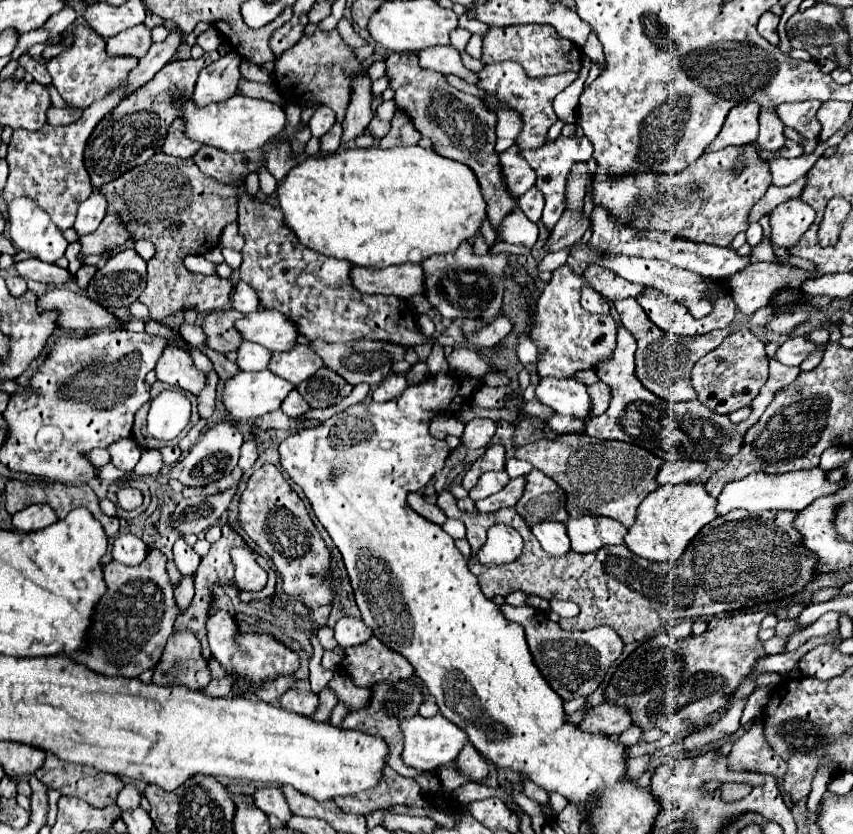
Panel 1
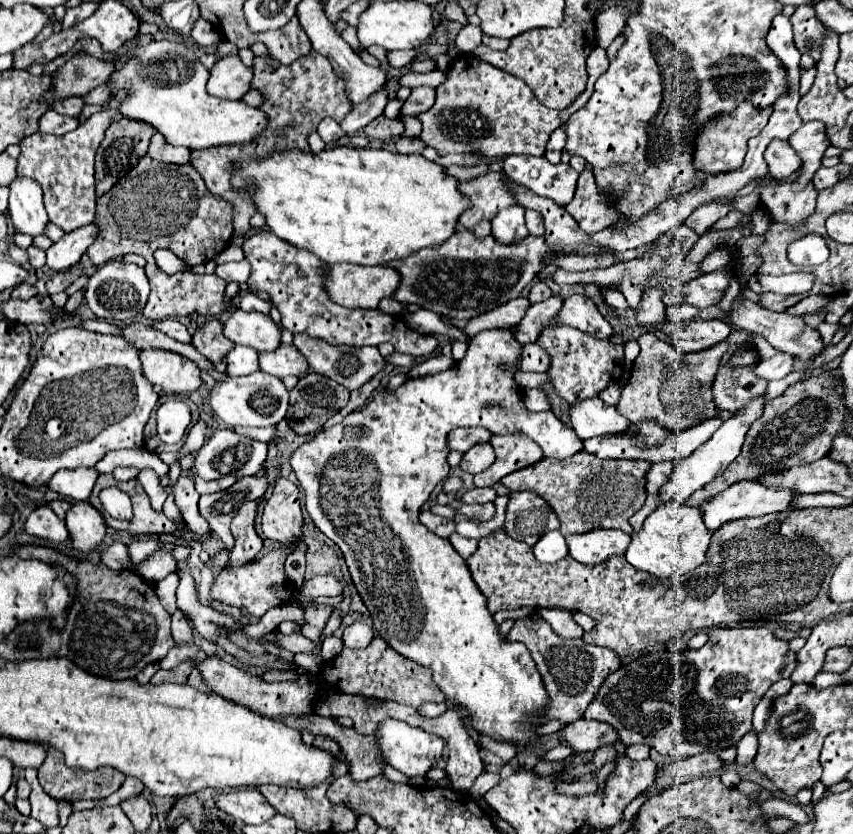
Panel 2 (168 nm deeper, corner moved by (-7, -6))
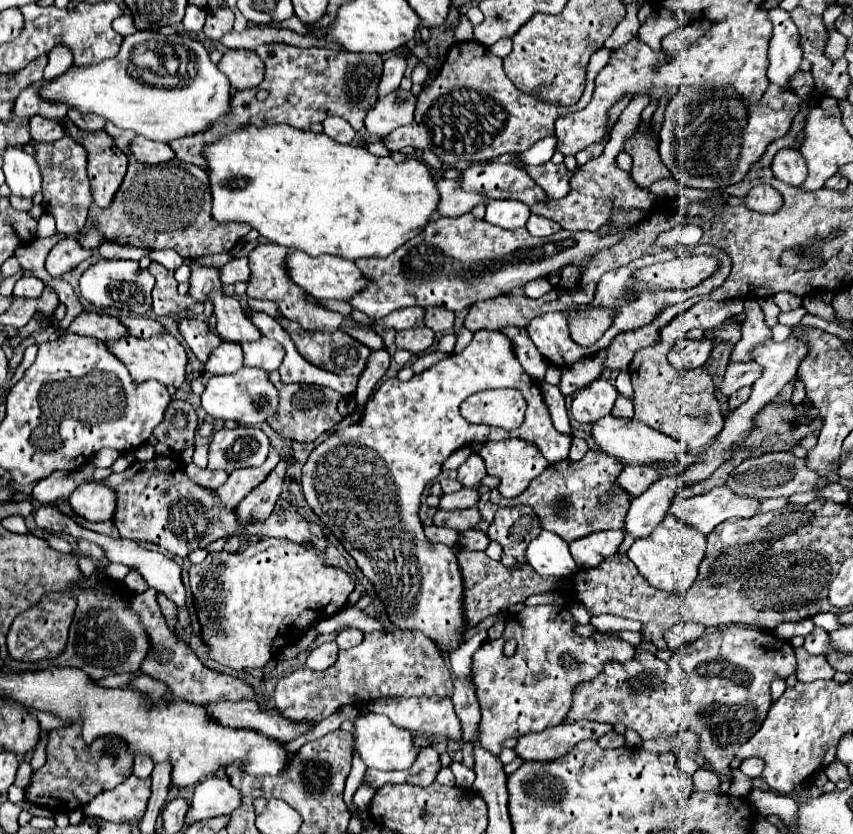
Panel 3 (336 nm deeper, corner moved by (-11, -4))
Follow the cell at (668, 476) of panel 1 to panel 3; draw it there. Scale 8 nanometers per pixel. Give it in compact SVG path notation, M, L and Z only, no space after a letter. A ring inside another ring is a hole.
M627 465L619 475L619 485L633 497L645 493L659 479L659 469L655 465Z

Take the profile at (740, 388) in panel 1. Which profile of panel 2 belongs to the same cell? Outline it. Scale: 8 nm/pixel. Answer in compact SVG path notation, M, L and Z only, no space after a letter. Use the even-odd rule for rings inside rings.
M723 365L715 377L713 397L717 409L727 409L731 413L739 411L751 395L759 395L759 391L767 389L767 381L759 379L753 373L753 365L749 367L729 367Z

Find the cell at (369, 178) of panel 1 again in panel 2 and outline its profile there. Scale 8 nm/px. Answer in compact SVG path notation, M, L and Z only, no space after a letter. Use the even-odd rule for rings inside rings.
M335 145L321 153L287 149L273 151L265 159L243 161L233 177L231 189L245 193L251 189L251 201L257 213L265 217L271 233L279 239L307 249L325 263L353 263L353 265L387 265L393 259L403 259L419 247L437 247L455 231L459 215L467 209L467 199L459 197L459 181L443 175L443 167L427 161L423 155L403 155L393 149L373 147L345 147Z

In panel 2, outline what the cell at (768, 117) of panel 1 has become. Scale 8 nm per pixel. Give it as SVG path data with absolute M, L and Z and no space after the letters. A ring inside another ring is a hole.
M777 139L775 143L769 143L769 147L765 151L765 161L769 167L769 175L775 181L791 177L801 167L799 155L795 155L793 147L781 139Z

